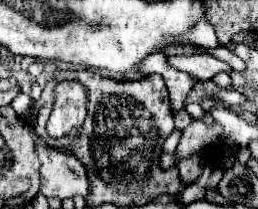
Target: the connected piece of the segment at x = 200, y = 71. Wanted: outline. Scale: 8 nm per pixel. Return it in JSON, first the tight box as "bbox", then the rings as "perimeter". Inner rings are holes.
{"bbox":[168,53,232,81],"perimeter":[[[196,53],[196,55],[184,55],[184,57],[170,57],[168,63],[178,69],[178,71],[186,71],[186,73],[192,73],[196,75],[200,81],[206,81],[206,79],[212,79],[216,73],[220,71],[226,71],[226,73],[232,73],[232,67],[208,53]]]}

